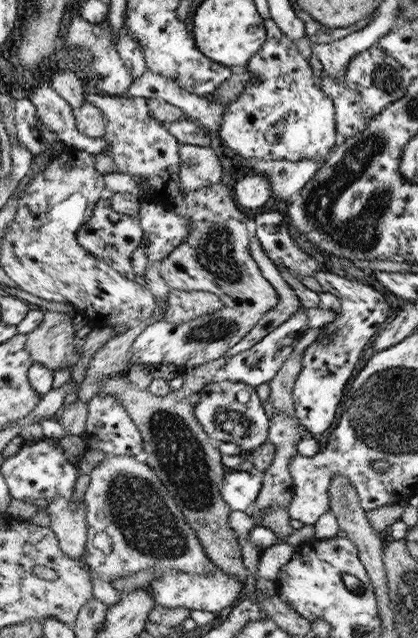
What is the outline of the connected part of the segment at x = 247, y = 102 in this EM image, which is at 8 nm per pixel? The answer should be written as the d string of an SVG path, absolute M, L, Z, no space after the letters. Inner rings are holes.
M263 18L267 40L261 50L251 58L245 69L253 75L251 84L232 101L223 112L219 126L219 139L232 157L237 154L245 158L275 160L325 160L335 147L337 125L335 105L329 93L323 93L313 80L313 70L299 54L295 42L272 22ZM273 124L283 126L279 142L269 144L265 133Z

